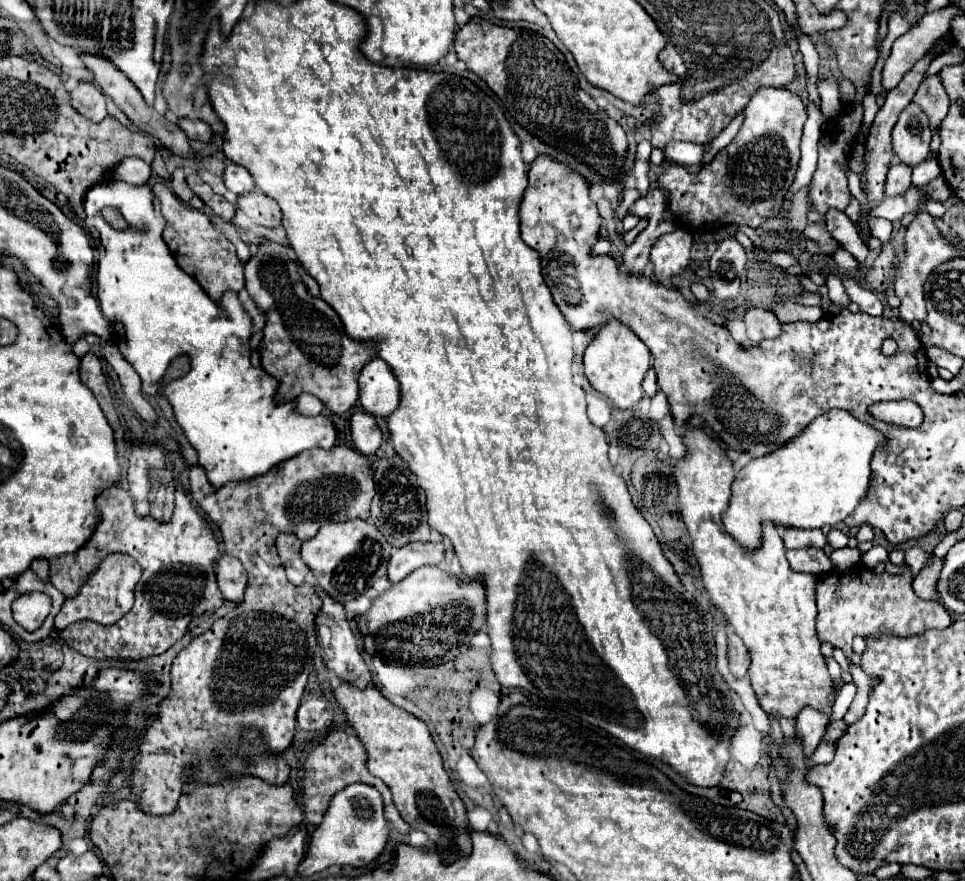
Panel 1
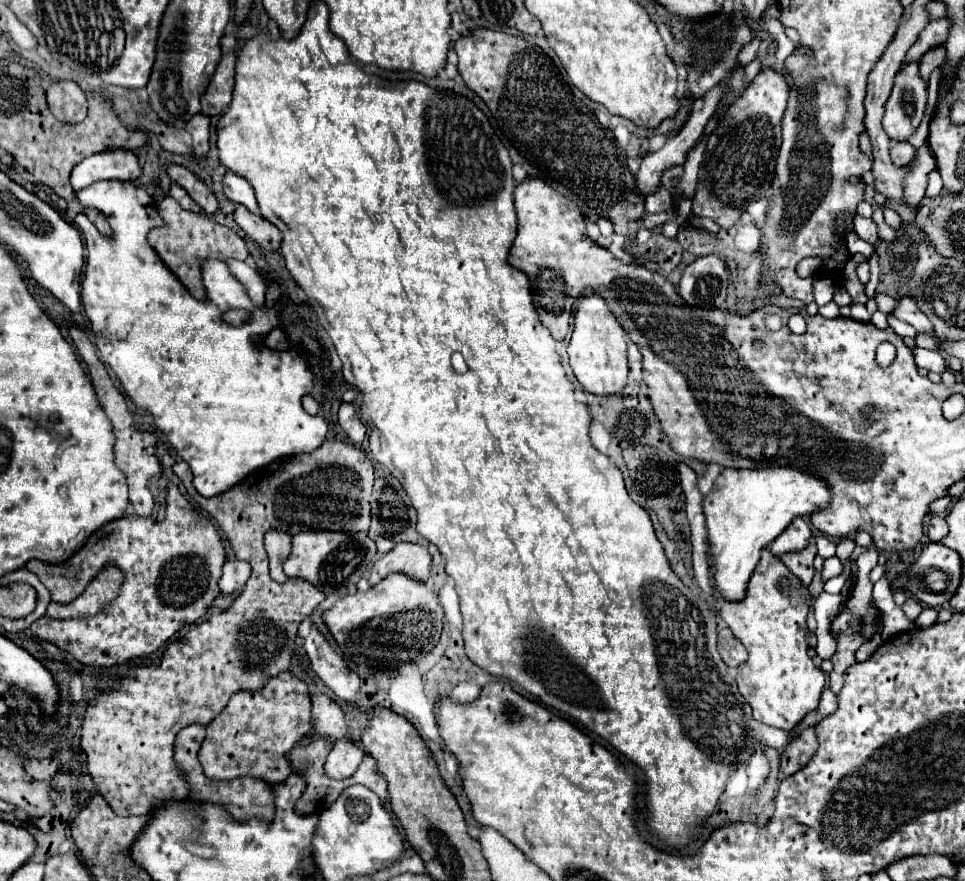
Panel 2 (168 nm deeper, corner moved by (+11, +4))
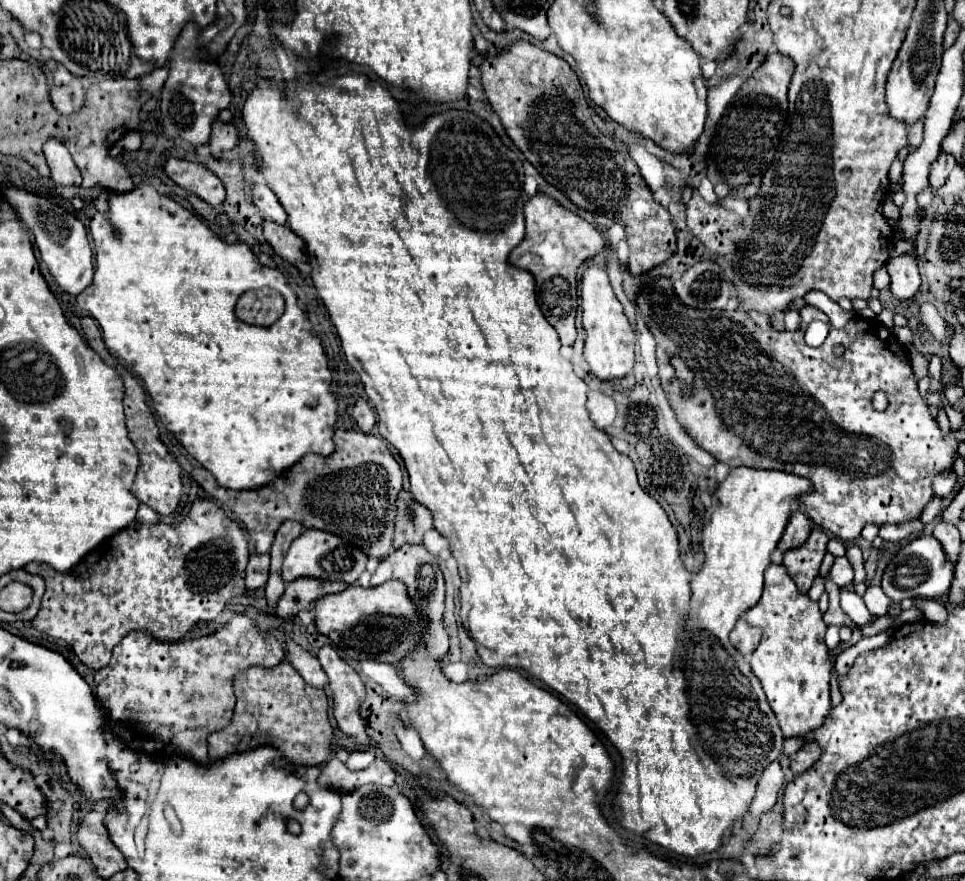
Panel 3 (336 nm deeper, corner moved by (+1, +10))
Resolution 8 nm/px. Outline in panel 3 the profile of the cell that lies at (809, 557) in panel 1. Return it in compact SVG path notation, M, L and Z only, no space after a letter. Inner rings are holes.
M813 527L811 537L807 537L807 541L801 547L789 549L783 555L783 565L791 575L791 579L795 581L799 593L807 593L815 577L819 575L827 541L829 541L827 533L819 527Z

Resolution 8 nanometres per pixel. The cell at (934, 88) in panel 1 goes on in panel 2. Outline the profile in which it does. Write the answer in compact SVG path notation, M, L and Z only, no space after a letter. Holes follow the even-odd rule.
M937 47L925 53L925 57L919 61L921 77L925 79L925 83L929 83L929 75L933 73L933 69L937 69L943 63L943 59L945 59L945 47Z

